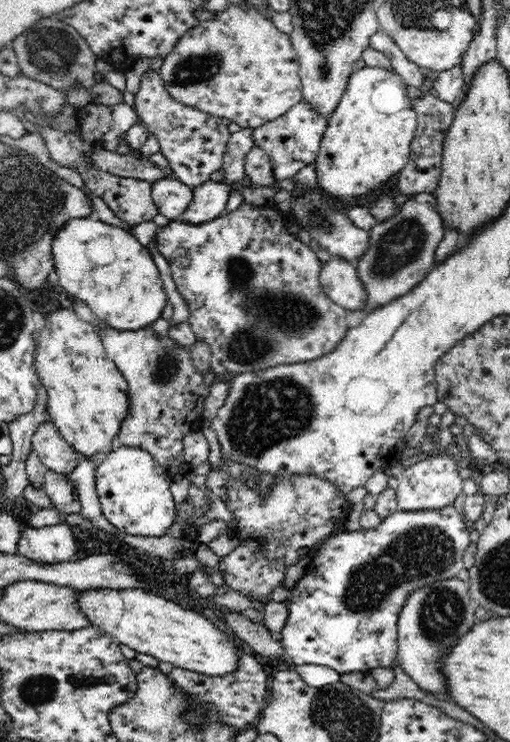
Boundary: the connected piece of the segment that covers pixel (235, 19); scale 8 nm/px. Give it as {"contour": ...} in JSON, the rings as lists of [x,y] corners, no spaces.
{"contour":[[[244,2],[230,4],[214,20],[194,24],[175,41],[170,54],[163,59],[159,75],[170,96],[212,116],[227,118],[241,127],[258,128],[303,100],[299,60],[289,34],[280,32],[263,12],[246,6]]]}

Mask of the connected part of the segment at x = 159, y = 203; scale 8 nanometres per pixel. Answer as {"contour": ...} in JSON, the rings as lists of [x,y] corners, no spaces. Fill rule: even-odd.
{"contour":[[[162,178],[152,183],[151,196],[154,205],[159,209],[159,214],[170,221],[175,221],[192,203],[193,187],[175,178]]]}

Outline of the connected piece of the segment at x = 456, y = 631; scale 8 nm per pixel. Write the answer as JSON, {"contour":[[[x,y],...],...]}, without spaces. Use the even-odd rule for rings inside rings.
{"contour":[[[454,577],[412,592],[402,605],[397,620],[397,656],[404,673],[425,692],[446,696],[446,684],[440,674],[440,658],[446,650],[476,624],[475,606],[467,581]]]}

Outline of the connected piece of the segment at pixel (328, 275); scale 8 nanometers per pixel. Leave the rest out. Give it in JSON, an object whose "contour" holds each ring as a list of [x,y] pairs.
{"contour":[[[332,257],[330,261],[322,262],[318,278],[328,298],[346,311],[357,310],[365,301],[365,292],[353,262]]]}

